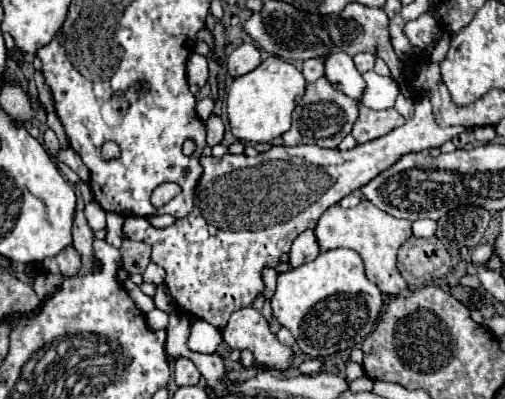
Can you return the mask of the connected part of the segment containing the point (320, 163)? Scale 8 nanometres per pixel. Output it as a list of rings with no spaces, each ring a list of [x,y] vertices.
[[[421,97],[417,103],[415,103],[415,113],[411,119],[407,119],[405,125],[393,129],[391,133],[379,137],[379,139],[373,139],[369,143],[363,143],[363,145],[357,145],[349,151],[339,151],[339,149],[323,149],[319,145],[297,145],[297,147],[271,147],[269,151],[257,155],[257,157],[247,157],[247,155],[223,155],[221,159],[217,157],[201,157],[201,165],[203,165],[203,177],[197,185],[197,191],[195,191],[195,209],[191,215],[183,217],[183,219],[177,219],[171,227],[167,229],[155,229],[149,225],[149,221],[145,221],[143,217],[125,217],[125,223],[123,223],[123,235],[127,235],[129,239],[133,241],[143,241],[147,245],[151,245],[151,261],[161,265],[165,269],[165,283],[177,303],[177,307],[185,313],[191,313],[199,319],[205,319],[207,323],[215,325],[217,329],[223,329],[227,325],[227,319],[233,311],[237,309],[243,309],[243,307],[249,307],[255,299],[257,293],[261,293],[265,289],[263,285],[263,279],[261,279],[261,269],[271,265],[271,267],[277,267],[279,265],[279,257],[283,253],[287,253],[295,241],[295,237],[305,231],[305,229],[315,229],[319,217],[333,205],[333,203],[339,203],[345,195],[361,189],[363,185],[367,185],[367,181],[371,181],[371,177],[377,177],[383,169],[389,169],[395,161],[399,161],[399,157],[403,157],[403,153],[411,153],[411,151],[429,151],[433,147],[441,147],[445,141],[451,141],[455,135],[461,135],[461,133],[467,133],[469,129],[467,127],[439,127],[433,119],[433,113],[431,113],[431,103],[427,97]]]

